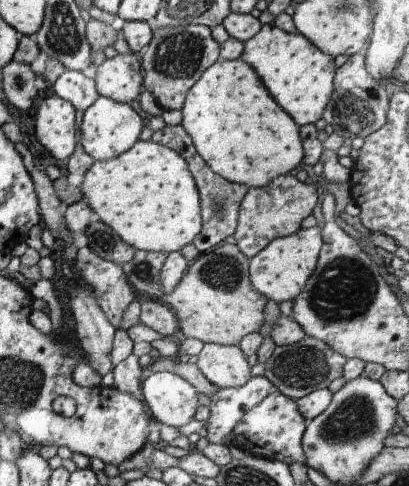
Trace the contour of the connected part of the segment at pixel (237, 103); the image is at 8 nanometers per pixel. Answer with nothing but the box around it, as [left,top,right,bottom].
[181,59,304,187]

